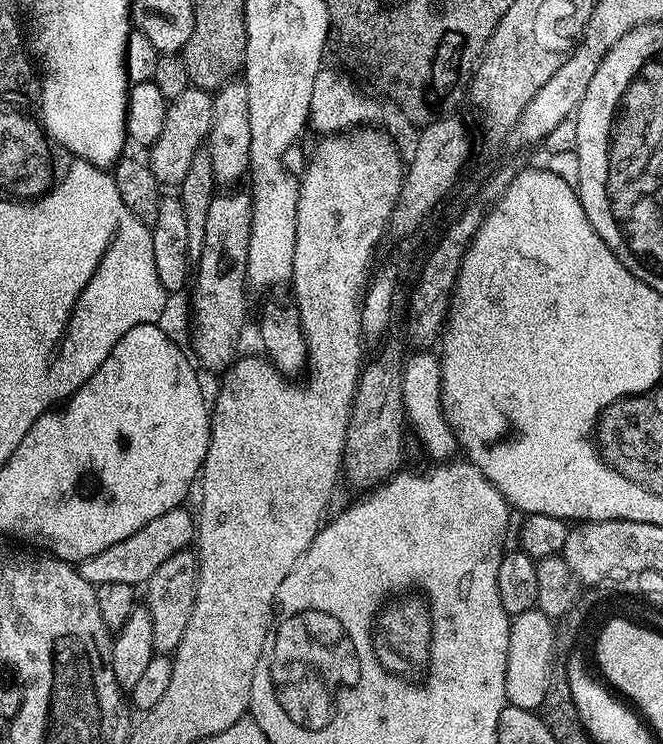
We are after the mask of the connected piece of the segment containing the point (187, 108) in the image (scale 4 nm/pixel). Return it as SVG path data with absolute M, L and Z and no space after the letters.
M189 86L178 94L178 98L170 101L166 110L166 122L162 126L162 134L158 142L150 146L152 152L146 156L146 163L152 167L152 172L161 185L179 186L182 178L190 171L190 162L194 162L194 154L198 154L205 147L208 131L212 125L212 97L213 93L203 88Z

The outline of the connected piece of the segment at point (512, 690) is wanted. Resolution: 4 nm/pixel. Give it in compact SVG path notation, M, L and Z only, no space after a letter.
M534 607L510 620L510 650L508 651L508 669L506 670L506 698L508 704L518 706L522 710L536 712L542 706L542 698L546 698L546 690L550 687L552 665L557 659L556 624L553 617Z

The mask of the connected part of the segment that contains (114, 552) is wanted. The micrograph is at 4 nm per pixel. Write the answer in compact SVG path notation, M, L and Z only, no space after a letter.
M181 506L174 510L166 510L166 514L154 518L154 522L146 522L138 534L130 534L130 538L122 538L122 542L114 542L107 550L102 550L102 554L94 554L94 558L86 558L78 567L82 578L86 582L97 586L109 584L110 582L122 582L133 586L147 585L148 580L170 558L172 554L178 554L189 547L188 544L197 539L198 524L187 512L187 507Z

